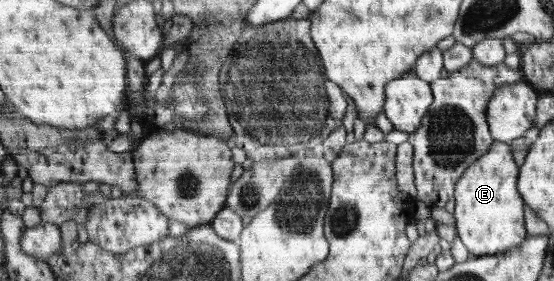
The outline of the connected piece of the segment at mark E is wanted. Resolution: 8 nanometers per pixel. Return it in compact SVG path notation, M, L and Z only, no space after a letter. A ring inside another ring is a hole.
M494 142L465 171L456 187L456 231L470 257L502 254L518 248L529 236L524 227L524 200L517 192L517 163L507 143Z

